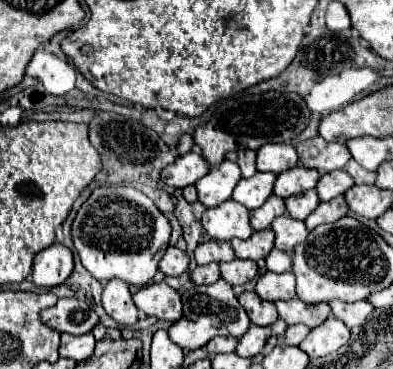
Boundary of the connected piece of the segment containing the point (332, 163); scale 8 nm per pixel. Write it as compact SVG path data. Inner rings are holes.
M321 136L297 144L299 164L305 168L315 168L321 174L339 170L351 160L351 152L341 142L327 142Z

